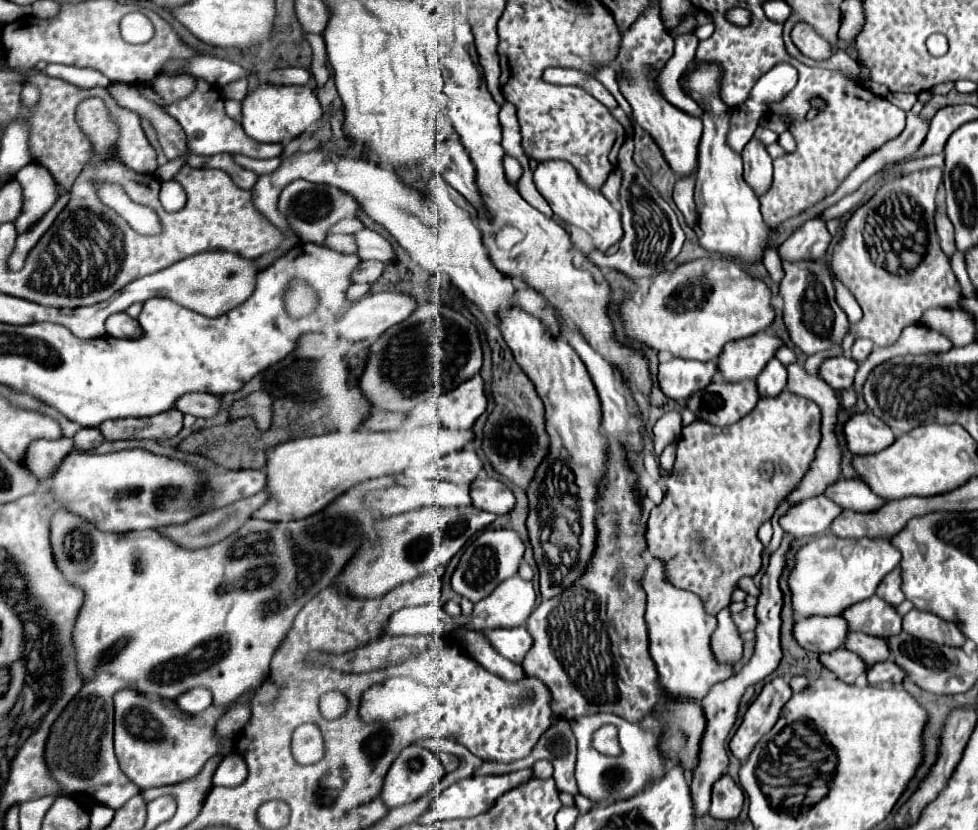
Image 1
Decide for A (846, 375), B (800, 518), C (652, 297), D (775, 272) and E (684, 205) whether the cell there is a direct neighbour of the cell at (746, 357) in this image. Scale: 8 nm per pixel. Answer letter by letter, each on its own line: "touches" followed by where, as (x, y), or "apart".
A: apart
B: apart
C: touches (735, 340)
D: apart
E: apart

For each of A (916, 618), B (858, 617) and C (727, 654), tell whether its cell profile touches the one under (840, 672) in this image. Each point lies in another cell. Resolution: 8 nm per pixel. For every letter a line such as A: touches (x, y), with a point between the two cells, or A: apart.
A: apart
B: apart
C: apart

